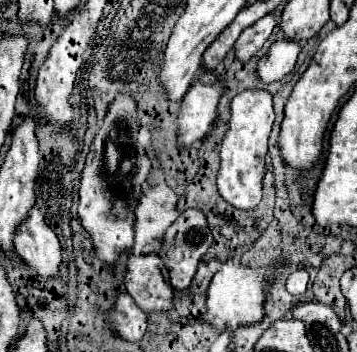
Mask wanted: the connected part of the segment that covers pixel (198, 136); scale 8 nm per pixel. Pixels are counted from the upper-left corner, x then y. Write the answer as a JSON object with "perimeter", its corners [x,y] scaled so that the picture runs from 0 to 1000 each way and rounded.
{"perimeter":[[[552,227],[535,239],[513,273],[501,364],[507,364],[507,415],[529,420],[541,403],[563,403],[585,375],[608,330],[608,290],[625,267],[625,227],[602,244],[569,244]]]}

